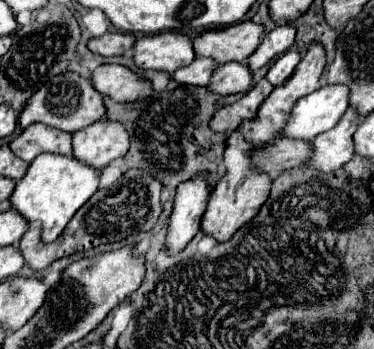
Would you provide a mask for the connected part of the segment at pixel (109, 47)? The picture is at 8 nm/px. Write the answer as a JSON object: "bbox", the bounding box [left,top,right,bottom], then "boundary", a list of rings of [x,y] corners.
{"bbox":[88,33,134,57],"boundary":[[[104,33],[102,37],[94,37],[88,41],[88,49],[102,55],[102,57],[114,57],[114,55],[122,55],[124,51],[128,51],[134,45],[134,35],[130,33]]]}

